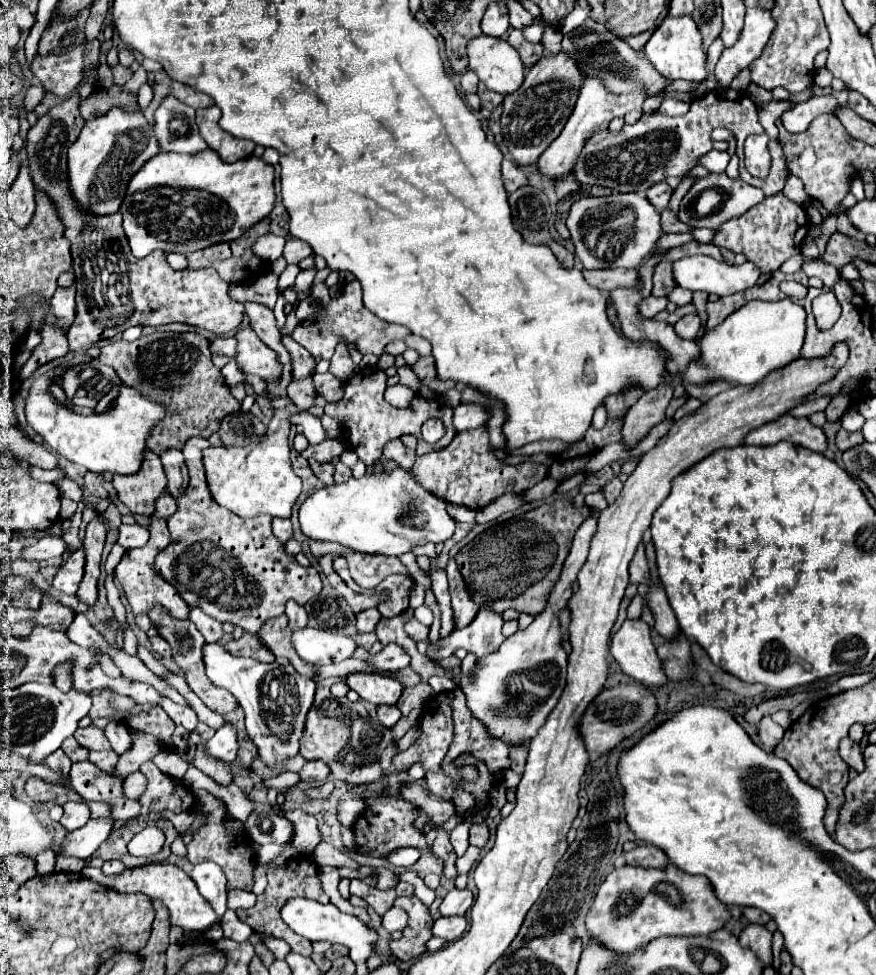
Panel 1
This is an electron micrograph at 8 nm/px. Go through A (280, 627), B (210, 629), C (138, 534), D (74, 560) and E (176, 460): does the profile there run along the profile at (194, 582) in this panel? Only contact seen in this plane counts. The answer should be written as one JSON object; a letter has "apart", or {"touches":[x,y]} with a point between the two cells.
{"A":{"touches":[267,619]},"B":{"touches":[206,613]},"C":"apart","D":"apart","E":{"touches":[187,473]}}

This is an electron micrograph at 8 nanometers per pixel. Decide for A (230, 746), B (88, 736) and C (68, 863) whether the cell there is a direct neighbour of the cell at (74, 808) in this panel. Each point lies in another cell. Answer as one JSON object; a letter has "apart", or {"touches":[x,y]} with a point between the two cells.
{"A":"apart","B":"apart","C":"apart"}

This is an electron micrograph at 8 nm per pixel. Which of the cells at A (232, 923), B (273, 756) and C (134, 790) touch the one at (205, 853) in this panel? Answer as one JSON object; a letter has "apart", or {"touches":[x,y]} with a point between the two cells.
{"A":"apart","B":"apart","C":"apart"}

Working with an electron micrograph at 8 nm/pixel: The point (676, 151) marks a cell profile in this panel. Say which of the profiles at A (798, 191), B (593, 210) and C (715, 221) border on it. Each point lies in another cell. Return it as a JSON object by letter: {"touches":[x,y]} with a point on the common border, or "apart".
{"A":{"touches":[784,182]},"B":{"touches":[629,191]},"C":{"touches":[753,185]}}

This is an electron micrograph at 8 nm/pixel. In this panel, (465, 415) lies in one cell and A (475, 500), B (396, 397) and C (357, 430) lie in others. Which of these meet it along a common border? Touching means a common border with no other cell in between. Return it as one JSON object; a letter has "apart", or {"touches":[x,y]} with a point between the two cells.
{"A":{"touches":[469,429]},"B":"apart","C":{"touches":[451,421]}}

